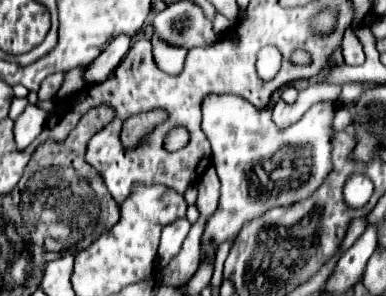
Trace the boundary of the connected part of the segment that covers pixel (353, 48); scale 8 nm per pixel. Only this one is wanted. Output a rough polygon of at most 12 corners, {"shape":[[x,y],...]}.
{"shape":[[352,30],[344,32],[342,54],[348,66],[362,64],[362,46]]}

